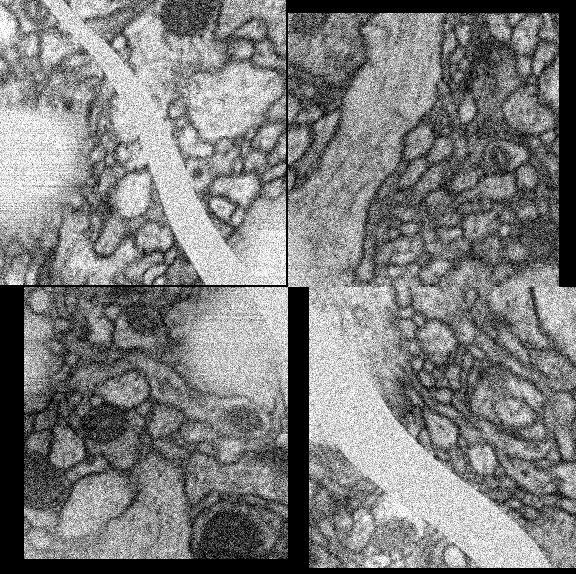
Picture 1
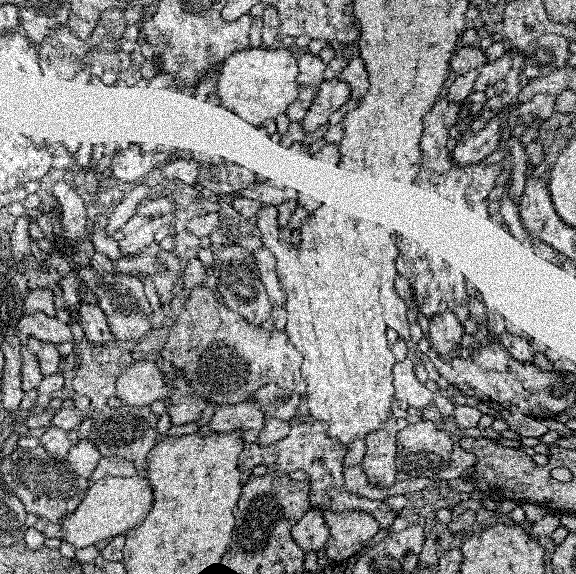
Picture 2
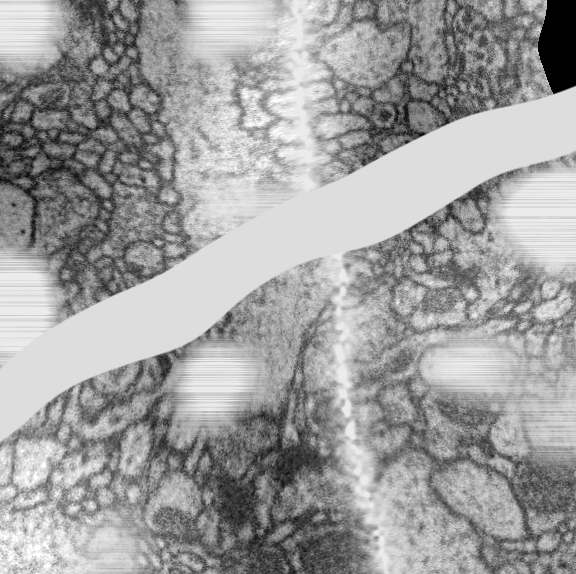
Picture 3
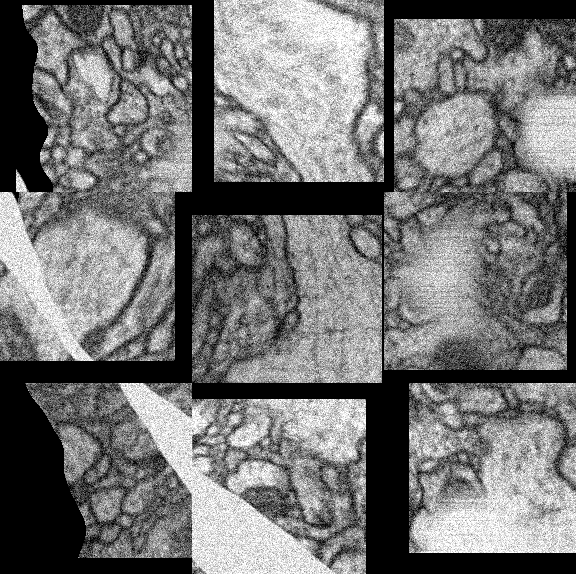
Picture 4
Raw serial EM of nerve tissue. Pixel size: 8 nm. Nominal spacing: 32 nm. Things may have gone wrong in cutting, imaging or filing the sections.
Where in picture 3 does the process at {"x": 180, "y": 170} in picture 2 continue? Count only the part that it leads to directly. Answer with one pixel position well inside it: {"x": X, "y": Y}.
{"x": 422, "y": 118}

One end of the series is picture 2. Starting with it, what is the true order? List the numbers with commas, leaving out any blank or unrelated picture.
2, 4, 1, 3

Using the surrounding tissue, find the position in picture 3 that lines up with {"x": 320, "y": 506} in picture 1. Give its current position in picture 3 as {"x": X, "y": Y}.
{"x": 250, "y": 510}

